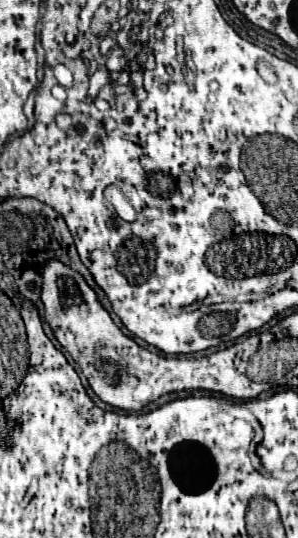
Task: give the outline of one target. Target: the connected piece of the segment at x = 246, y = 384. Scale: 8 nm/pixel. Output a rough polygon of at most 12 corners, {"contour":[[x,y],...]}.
{"contour":[[43,268],[55,338],[105,404],[181,390],[257,398],[247,338],[203,358],[125,336],[83,276]]}

